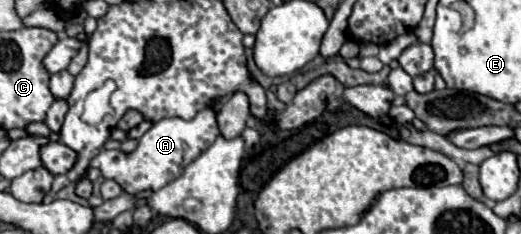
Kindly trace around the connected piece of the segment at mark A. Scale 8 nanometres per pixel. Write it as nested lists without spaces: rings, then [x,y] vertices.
[[[207,107],[207,109],[201,109],[189,121],[171,117],[171,119],[161,119],[161,121],[153,123],[151,129],[139,139],[139,145],[135,147],[135,151],[123,153],[119,149],[113,149],[113,151],[103,149],[91,161],[91,167],[97,167],[103,175],[103,179],[113,179],[115,183],[119,183],[121,189],[129,195],[153,191],[153,189],[167,185],[175,177],[179,177],[183,173],[183,169],[195,157],[199,157],[199,153],[203,153],[203,149],[207,149],[211,145],[211,141],[217,139],[217,135],[219,135],[219,129],[217,129],[217,121],[215,121],[215,111]]]

